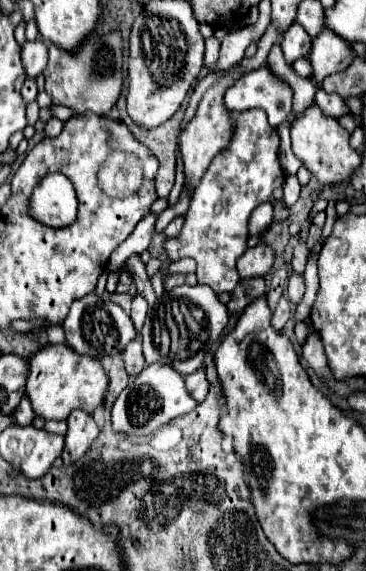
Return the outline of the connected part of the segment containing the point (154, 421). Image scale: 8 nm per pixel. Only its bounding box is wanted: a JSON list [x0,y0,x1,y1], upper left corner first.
[111,365,197,437]

